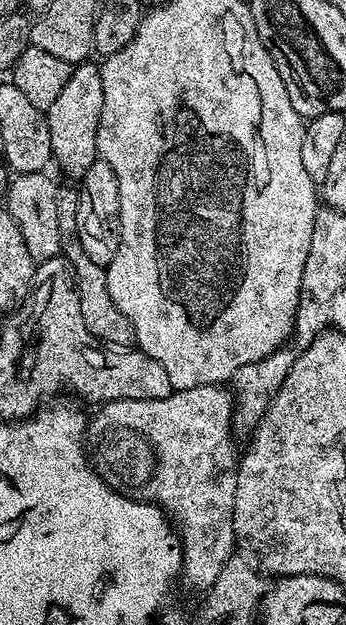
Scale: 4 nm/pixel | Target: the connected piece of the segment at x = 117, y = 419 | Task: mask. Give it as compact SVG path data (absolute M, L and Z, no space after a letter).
M199 384L190 390L181 392L173 391L161 400L111 400L108 404L101 404L95 409L96 417L89 419L86 424L86 451L91 459L92 467L100 477L111 486L115 492L128 496L132 500L144 500L148 504L154 504L157 508L163 508L170 517L173 525L178 529L180 544L184 547L184 567L182 580L185 580L197 594L207 592L208 587L222 574L222 566L237 551L236 535L234 534L234 494L238 486L236 469L238 467L238 448L236 452L237 437L232 431L232 409L234 400L219 384Z

